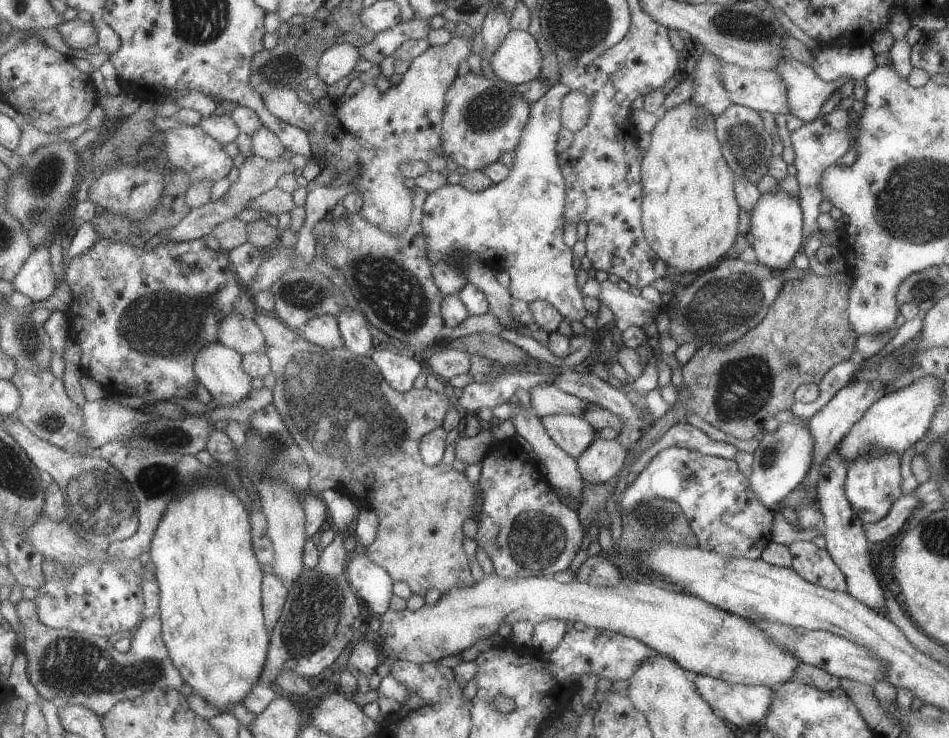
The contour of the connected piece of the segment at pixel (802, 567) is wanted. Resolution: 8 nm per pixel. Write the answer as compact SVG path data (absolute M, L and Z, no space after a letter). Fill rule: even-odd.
M793 541L788 546L790 567L803 580L830 591L846 590L845 577L841 574L826 549L819 549L811 541Z

